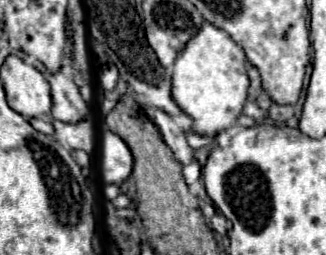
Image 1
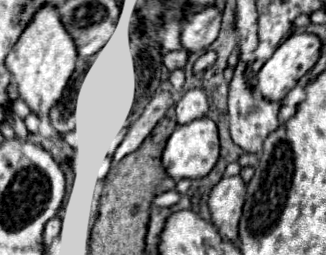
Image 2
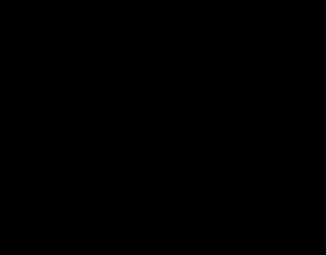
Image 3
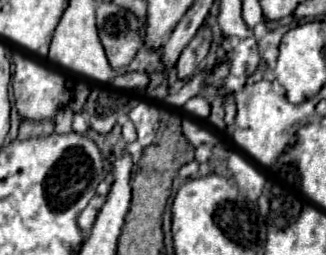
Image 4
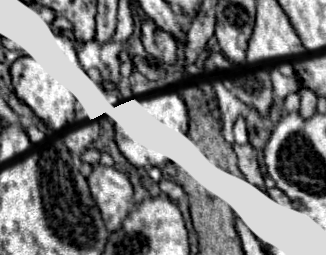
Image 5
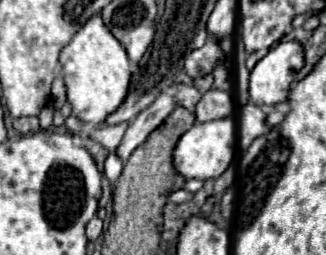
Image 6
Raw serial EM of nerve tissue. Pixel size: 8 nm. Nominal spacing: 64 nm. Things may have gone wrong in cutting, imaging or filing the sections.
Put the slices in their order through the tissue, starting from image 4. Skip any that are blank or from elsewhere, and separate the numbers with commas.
4, 5, 2, 6, 1

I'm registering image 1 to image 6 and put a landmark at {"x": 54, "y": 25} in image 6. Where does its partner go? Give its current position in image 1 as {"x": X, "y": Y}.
{"x": 249, "y": 21}

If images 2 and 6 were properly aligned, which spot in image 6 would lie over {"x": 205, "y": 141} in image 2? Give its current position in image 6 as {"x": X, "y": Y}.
{"x": 221, "y": 141}

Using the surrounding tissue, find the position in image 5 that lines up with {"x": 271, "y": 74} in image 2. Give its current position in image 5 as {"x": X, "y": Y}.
{"x": 62, "y": 99}

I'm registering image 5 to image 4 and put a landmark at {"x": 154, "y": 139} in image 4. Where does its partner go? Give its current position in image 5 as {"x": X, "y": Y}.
{"x": 216, "y": 135}

